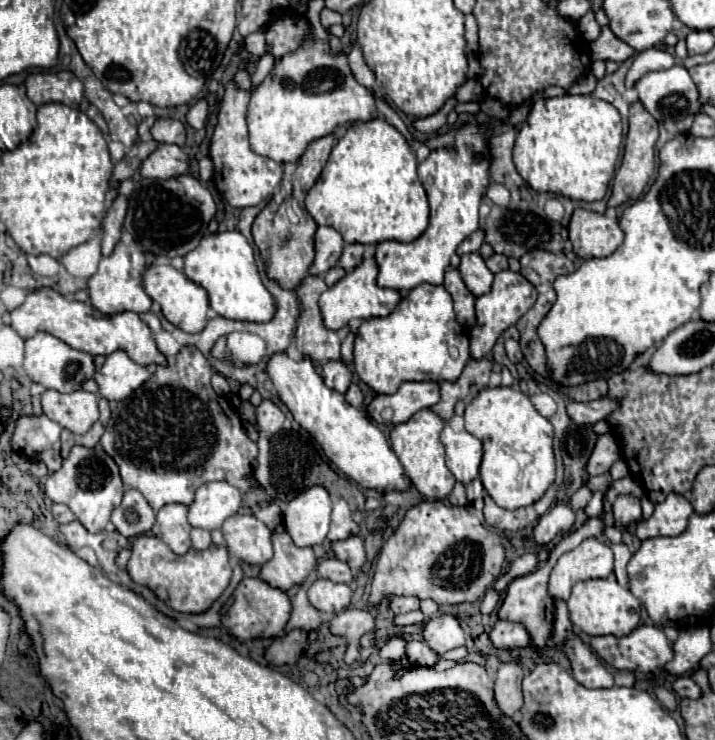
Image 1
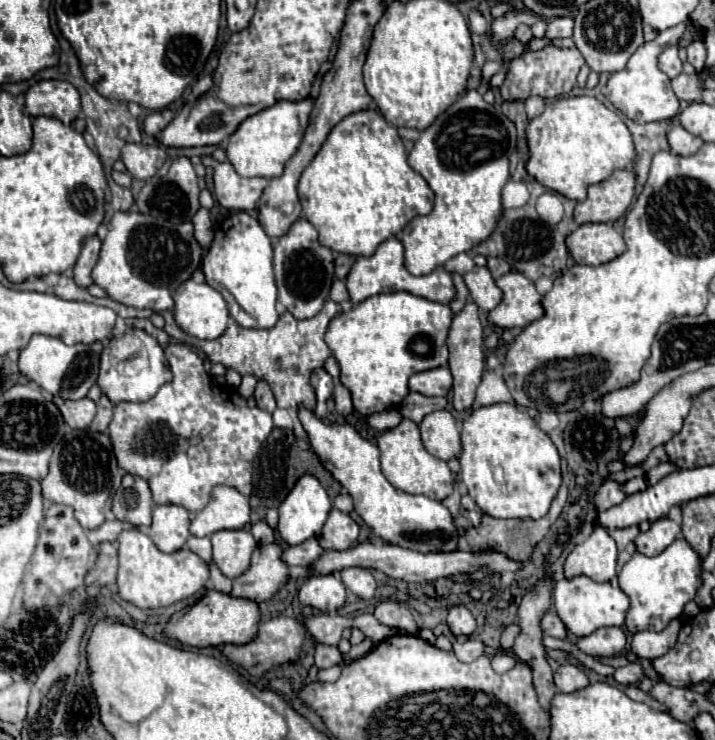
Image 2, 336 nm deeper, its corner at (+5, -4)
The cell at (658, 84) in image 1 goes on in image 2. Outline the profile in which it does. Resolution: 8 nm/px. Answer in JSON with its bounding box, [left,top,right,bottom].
[607,24,685,124]

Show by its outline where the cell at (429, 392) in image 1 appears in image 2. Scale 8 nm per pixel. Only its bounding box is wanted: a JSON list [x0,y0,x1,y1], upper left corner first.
[409,366,453,396]

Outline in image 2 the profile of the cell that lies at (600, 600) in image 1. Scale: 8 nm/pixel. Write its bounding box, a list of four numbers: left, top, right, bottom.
[553,576,629,638]

